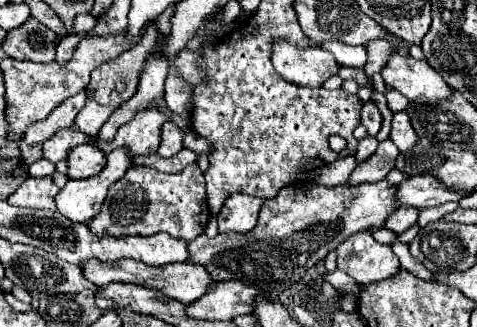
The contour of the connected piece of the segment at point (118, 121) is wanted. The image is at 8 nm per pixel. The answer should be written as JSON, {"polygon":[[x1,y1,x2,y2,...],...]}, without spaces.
{"polygon":[[154,57,154,59,148,59,142,75,140,75,140,85,138,85,138,91,136,95,126,101,116,113,110,115,110,119,102,125,98,137,96,137,96,143,112,143,118,127,122,127,124,123,130,123,134,119,134,115,148,107,148,103,156,101,160,103,160,109,166,107,164,103,164,79,168,75,168,67,170,63,166,59,160,59,160,57]]}

